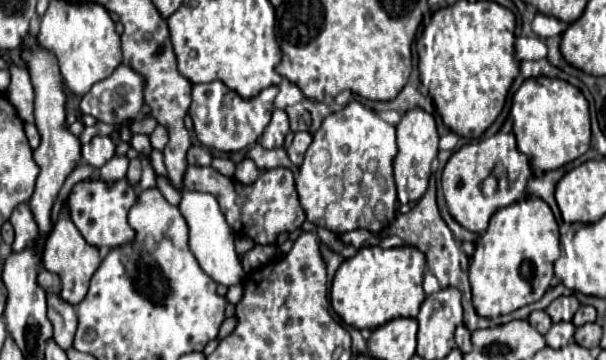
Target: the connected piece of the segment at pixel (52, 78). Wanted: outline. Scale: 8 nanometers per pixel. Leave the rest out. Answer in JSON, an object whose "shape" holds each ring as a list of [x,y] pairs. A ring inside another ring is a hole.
{"shape":[[[36,47],[34,51],[22,51],[22,57],[28,65],[28,71],[30,71],[30,79],[32,79],[32,85],[34,85],[34,91],[36,91],[36,99],[34,99],[34,117],[36,117],[36,127],[42,135],[42,143],[40,147],[34,151],[34,159],[40,167],[40,175],[38,175],[38,181],[36,181],[36,191],[30,199],[30,207],[32,207],[32,213],[36,217],[36,223],[40,227],[40,235],[46,235],[50,229],[52,229],[52,223],[50,223],[50,209],[52,209],[52,203],[64,183],[64,179],[70,175],[70,171],[78,165],[78,161],[82,159],[80,155],[80,141],[78,137],[74,137],[64,119],[66,119],[66,95],[62,91],[62,77],[58,73],[58,65],[56,65],[56,57],[42,49],[42,47]]]}

